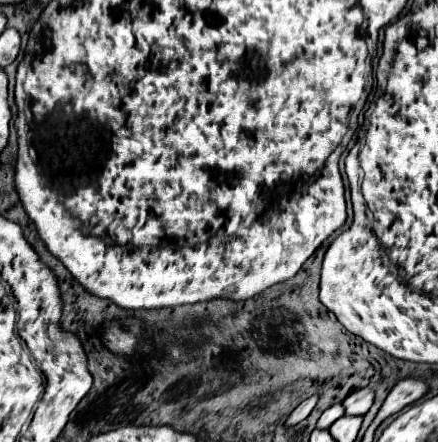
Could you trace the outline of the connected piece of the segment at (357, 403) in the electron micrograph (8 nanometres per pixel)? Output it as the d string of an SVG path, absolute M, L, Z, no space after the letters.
M361 388L361 390L355 390L353 394L347 396L347 400L343 402L345 406L345 414L347 416L365 416L373 404L375 396L373 396L373 390L369 388Z

